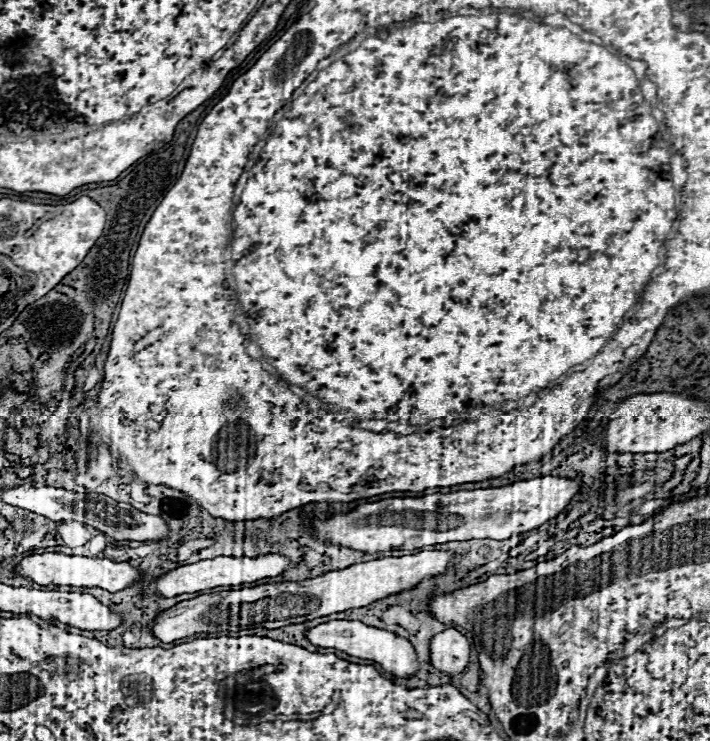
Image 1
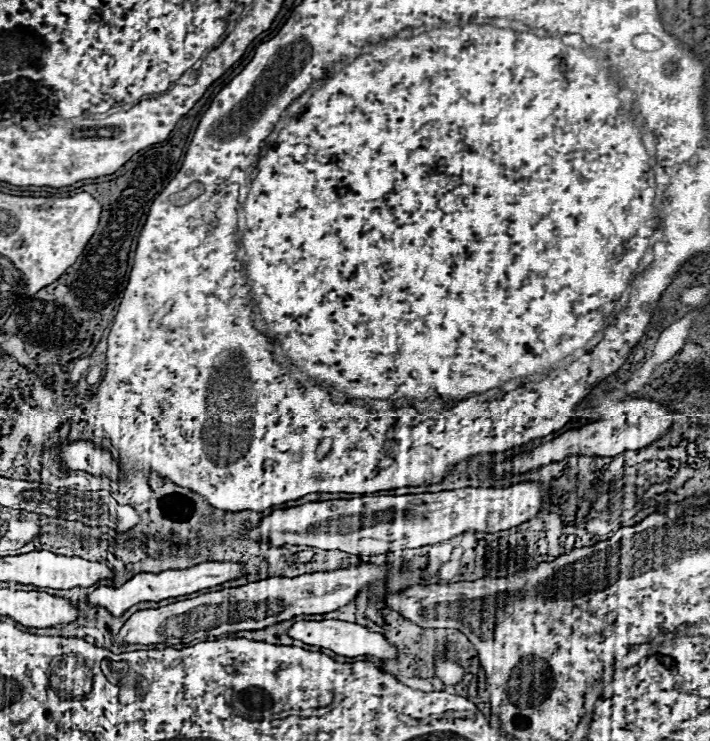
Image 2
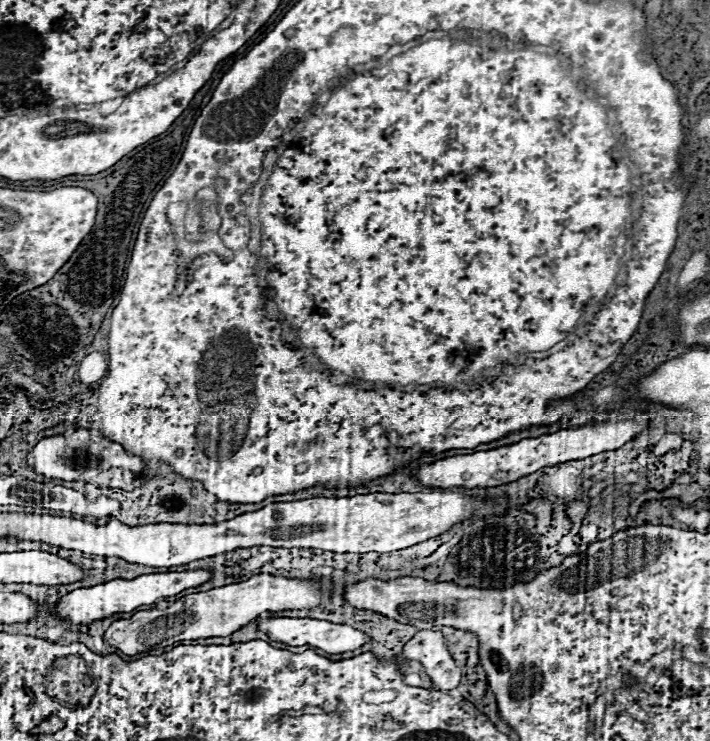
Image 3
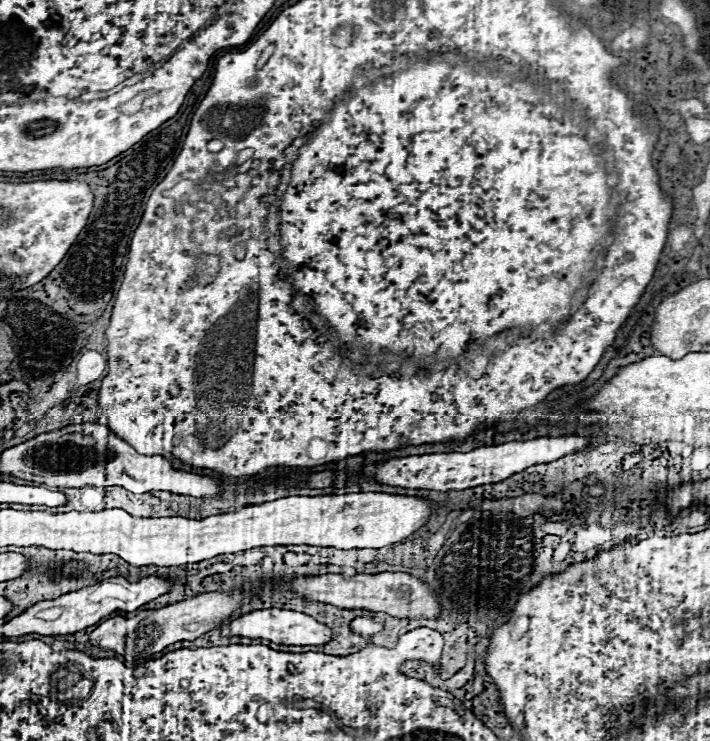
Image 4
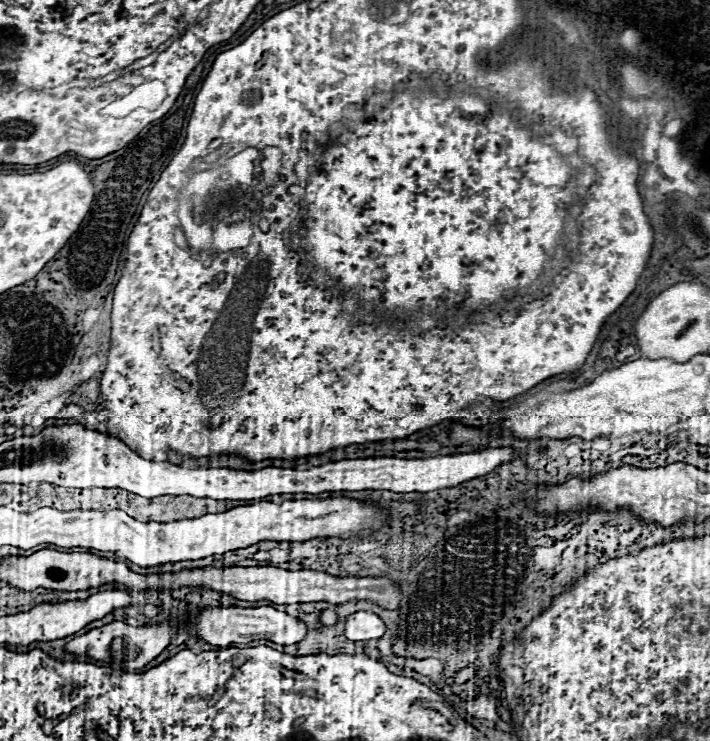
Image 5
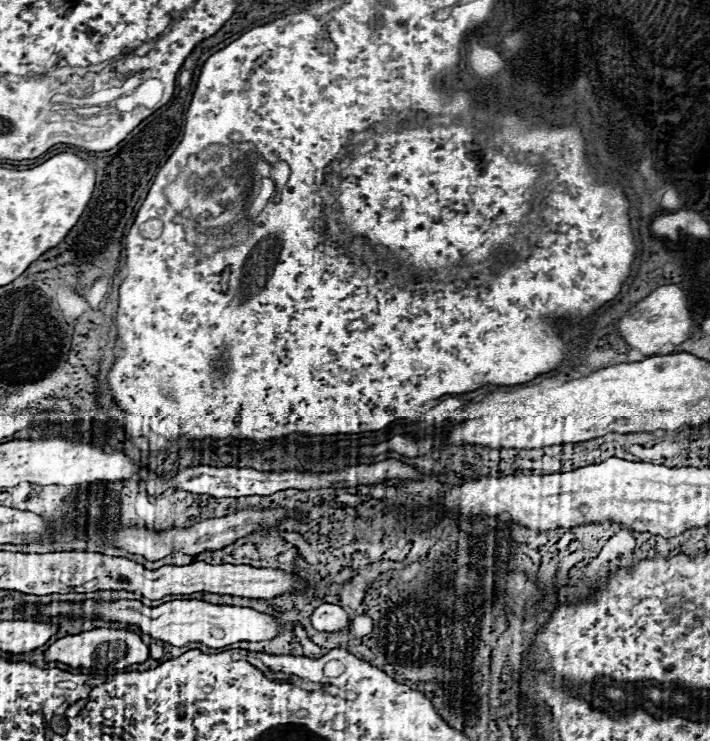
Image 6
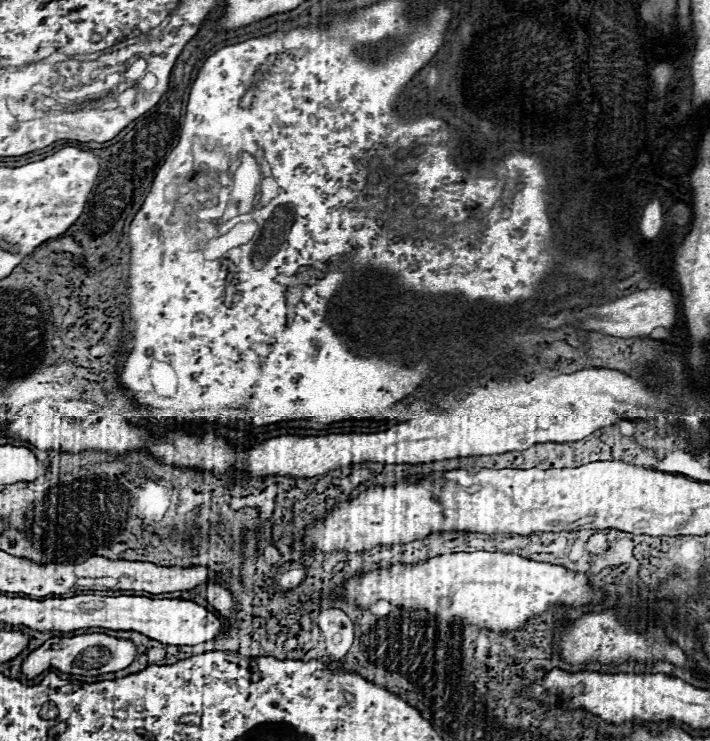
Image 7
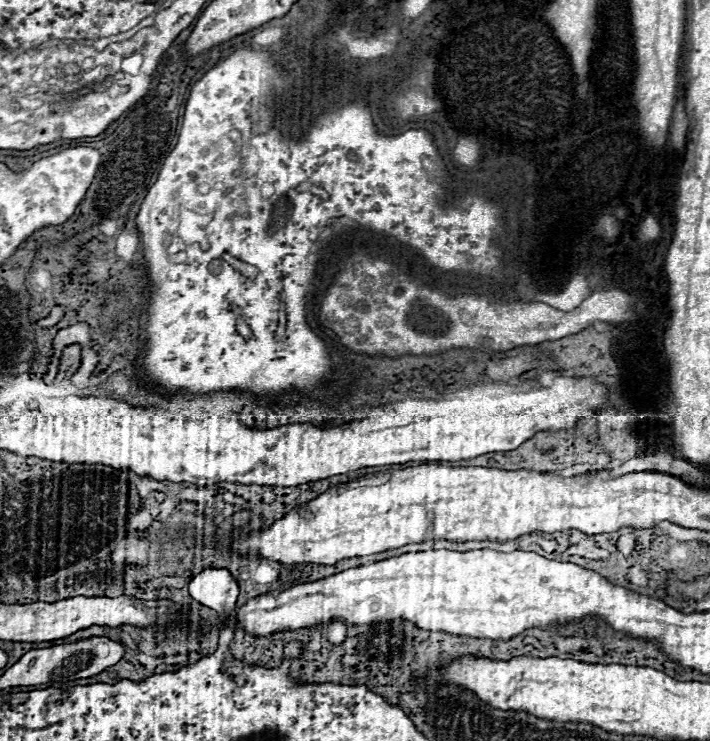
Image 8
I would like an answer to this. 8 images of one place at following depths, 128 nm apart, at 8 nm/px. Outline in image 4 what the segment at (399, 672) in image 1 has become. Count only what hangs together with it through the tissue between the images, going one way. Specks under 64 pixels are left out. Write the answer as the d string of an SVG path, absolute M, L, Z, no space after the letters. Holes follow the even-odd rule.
M266 608L266 610L254 610L240 618L234 618L220 626L220 636L242 636L242 638L264 638L274 644L284 646L322 646L332 638L332 630L320 622L316 622L312 616L306 616L302 612L294 610L282 610L282 608Z

